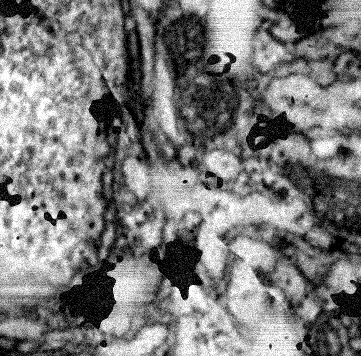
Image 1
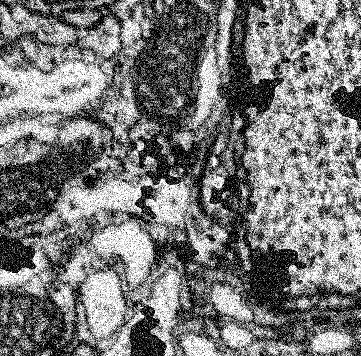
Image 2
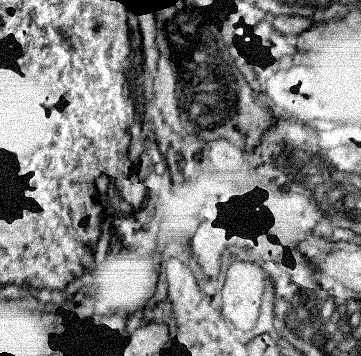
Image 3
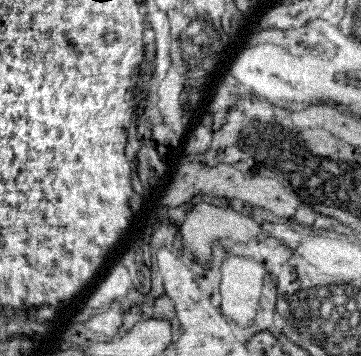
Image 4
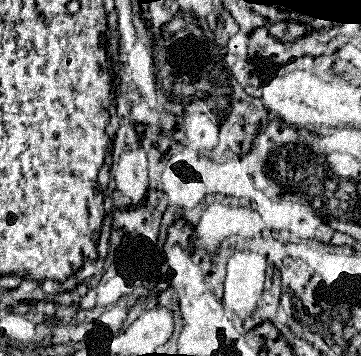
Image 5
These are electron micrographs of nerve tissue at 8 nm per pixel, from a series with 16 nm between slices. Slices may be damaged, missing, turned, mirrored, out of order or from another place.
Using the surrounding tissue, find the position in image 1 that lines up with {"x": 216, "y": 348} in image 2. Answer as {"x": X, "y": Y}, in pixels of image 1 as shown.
{"x": 134, "y": 335}

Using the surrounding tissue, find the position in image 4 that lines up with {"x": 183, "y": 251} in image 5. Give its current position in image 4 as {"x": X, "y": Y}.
{"x": 170, "y": 250}

